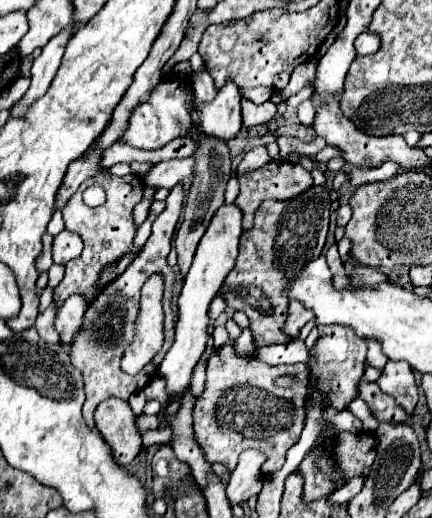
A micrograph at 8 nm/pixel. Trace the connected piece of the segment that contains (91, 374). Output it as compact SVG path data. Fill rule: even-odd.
M175 184L169 190L169 196L165 200L165 210L155 218L153 222L153 232L149 236L149 240L145 242L145 246L141 248L141 252L137 254L137 258L129 264L129 268L117 276L111 284L107 284L95 300L91 300L85 318L83 318L83 328L79 328L79 334L73 336L71 342L71 364L75 364L77 370L81 370L83 374L83 388L85 388L85 404L83 404L83 416L85 416L85 424L95 430L93 426L93 410L97 408L99 402L107 400L107 398L123 398L127 400L131 394L135 394L135 390L143 390L155 370L159 368L165 352L171 348L173 344L173 334L175 334L175 312L173 312L173 288L175 288L175 270L167 264L167 254L171 250L171 240L173 240L173 232L177 226L177 220L183 212L183 204L185 204L185 188L183 184ZM153 272L161 272L165 276L165 298L163 298L163 310L165 310L165 344L163 344L159 354L155 356L155 360L151 360L137 376L127 376L121 370L121 358L123 352L127 350L127 346L133 342L135 336L135 320L139 316L139 292L141 286L145 282L145 278L149 278Z

